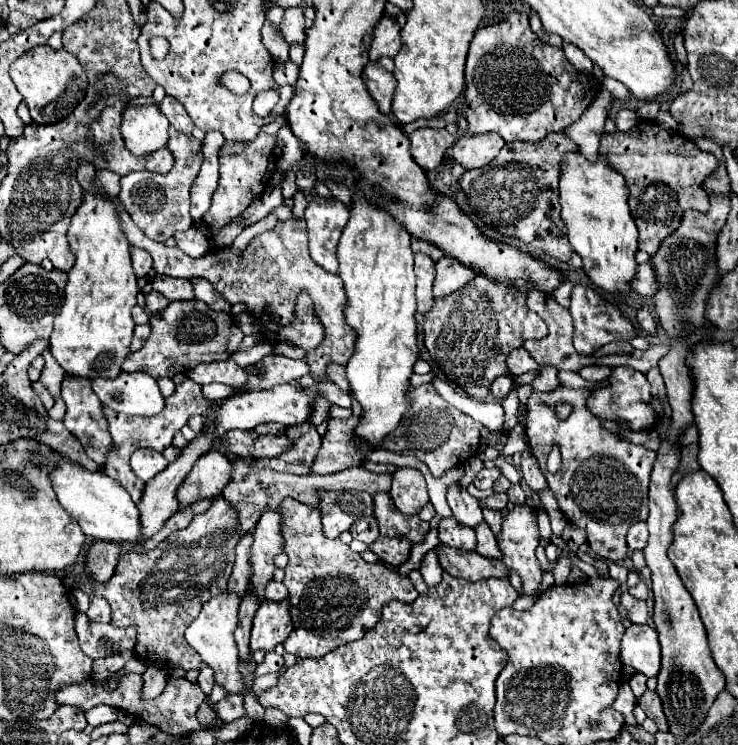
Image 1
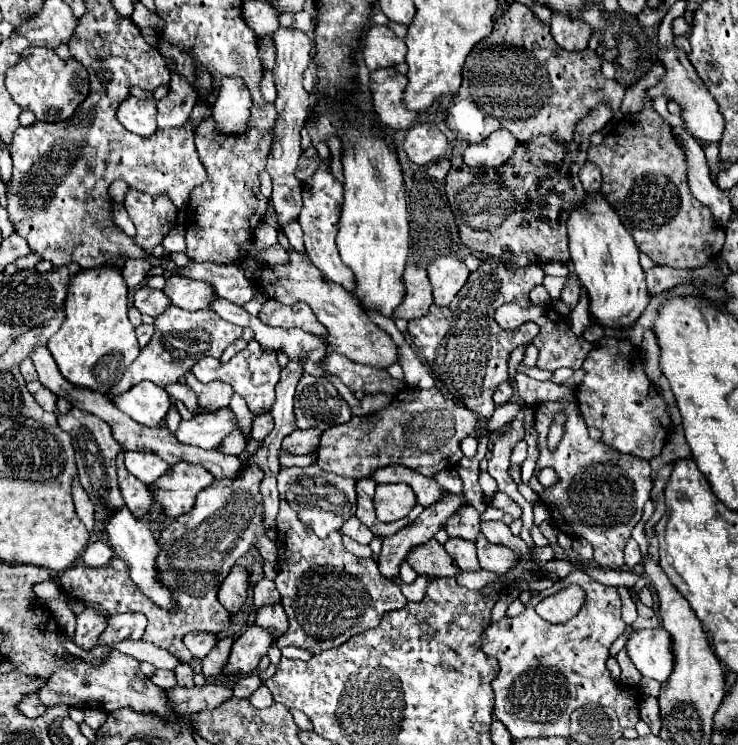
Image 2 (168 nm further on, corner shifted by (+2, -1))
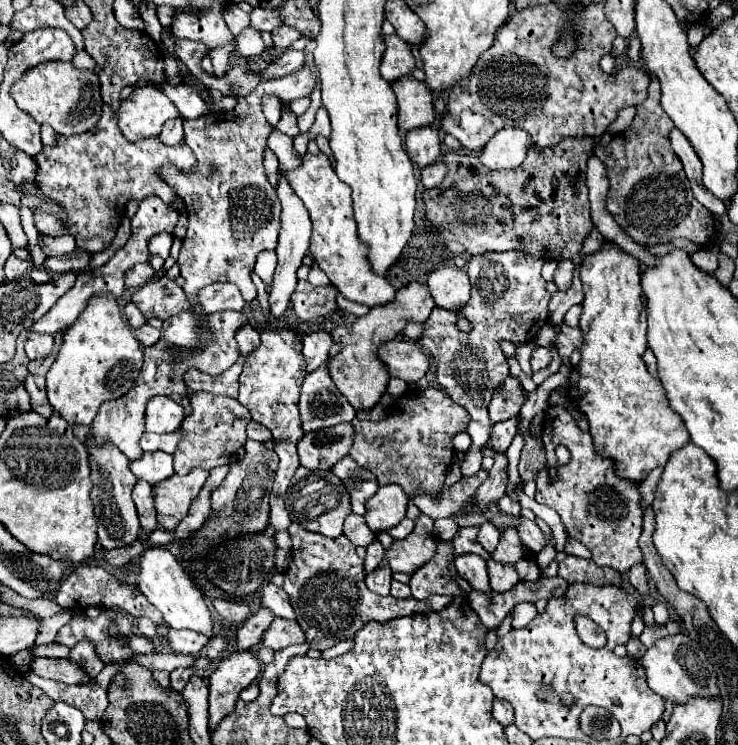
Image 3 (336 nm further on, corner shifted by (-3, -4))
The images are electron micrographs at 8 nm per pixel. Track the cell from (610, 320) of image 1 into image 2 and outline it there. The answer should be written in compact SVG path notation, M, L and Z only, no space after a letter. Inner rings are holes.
M569 274L567 278L569 278L569 282L565 284L565 288L561 292L561 300L567 304L567 308L571 312L579 302L579 278L575 274Z

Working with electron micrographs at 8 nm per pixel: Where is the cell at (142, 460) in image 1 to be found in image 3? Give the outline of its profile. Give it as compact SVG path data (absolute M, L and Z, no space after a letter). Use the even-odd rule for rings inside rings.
M164 451L144 453L142 459L130 463L130 469L132 469L132 473L134 473L138 479L148 481L150 485L156 485L156 483L168 479L170 475L174 475L172 455L168 455L168 453L164 453Z

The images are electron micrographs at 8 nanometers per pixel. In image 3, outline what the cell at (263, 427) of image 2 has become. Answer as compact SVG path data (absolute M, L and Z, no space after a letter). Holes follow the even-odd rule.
M254 421L248 423L248 431L246 431L246 435L248 435L250 439L254 439L254 441L260 441L260 443L272 439L272 437L270 437L270 431L268 431L266 427L262 427L260 423L254 423Z

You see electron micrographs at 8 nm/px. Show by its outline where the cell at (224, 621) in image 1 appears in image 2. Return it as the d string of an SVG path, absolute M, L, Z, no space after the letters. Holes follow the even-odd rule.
M189 632L189 636L185 636L183 642L195 658L205 658L217 646L219 638L211 632Z

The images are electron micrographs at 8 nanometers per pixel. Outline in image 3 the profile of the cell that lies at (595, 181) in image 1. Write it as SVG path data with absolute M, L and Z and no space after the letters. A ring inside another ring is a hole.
M604 243L602 251L582 257L580 279L584 283L584 303L578 327L584 335L584 343L580 347L582 359L570 375L568 393L588 419L596 453L614 461L618 477L630 479L632 483L642 483L652 469L664 467L670 453L684 447L690 441L690 435L684 427L684 421L674 411L670 411L662 385L646 371L646 365L642 361L642 355L648 349L648 331L640 289L640 261L622 251L618 245Z

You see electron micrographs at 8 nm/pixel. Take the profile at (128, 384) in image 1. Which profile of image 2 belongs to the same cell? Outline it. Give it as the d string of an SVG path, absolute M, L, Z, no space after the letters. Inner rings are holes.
M149 380L135 384L123 394L111 396L111 402L121 412L131 416L135 422L151 428L159 426L159 422L167 416L167 410L171 406L169 394Z

